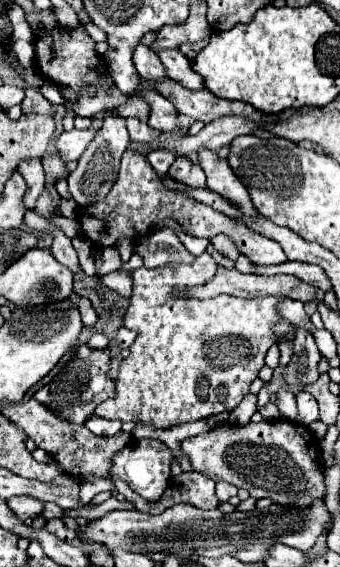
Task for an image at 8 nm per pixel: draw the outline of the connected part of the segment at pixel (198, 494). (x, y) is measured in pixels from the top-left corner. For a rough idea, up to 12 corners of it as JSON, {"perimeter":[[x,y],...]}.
{"perimeter":[[196,471],[182,472],[168,482],[162,498],[148,504],[120,478],[118,492],[150,514],[176,502],[202,510],[218,506],[214,482]]}

